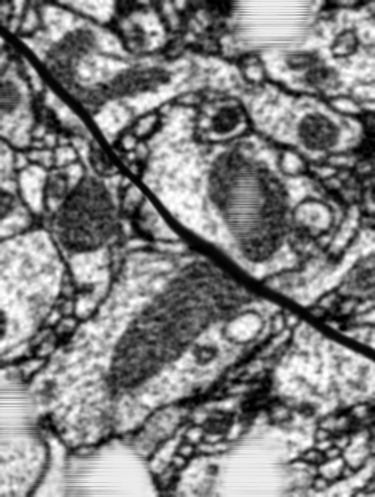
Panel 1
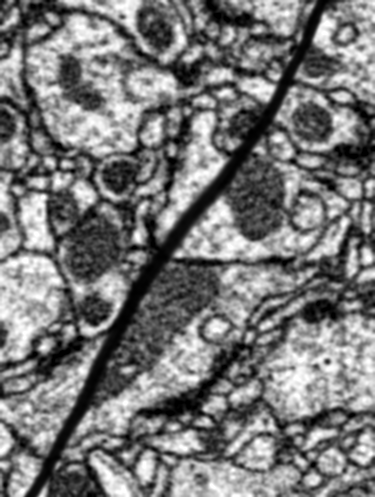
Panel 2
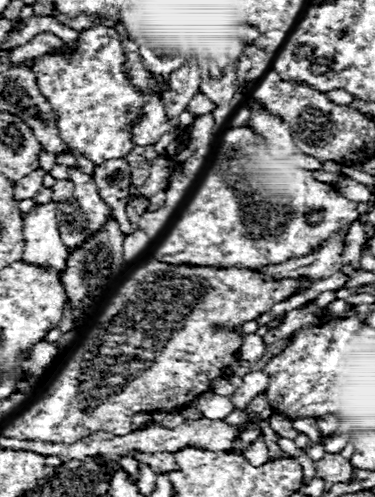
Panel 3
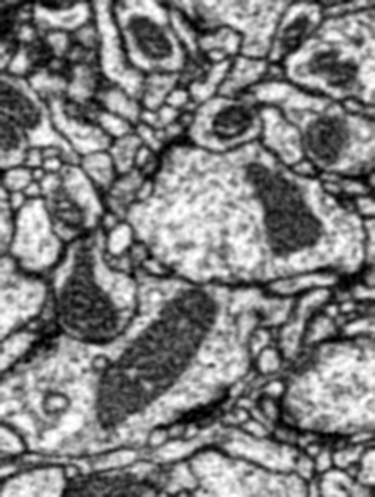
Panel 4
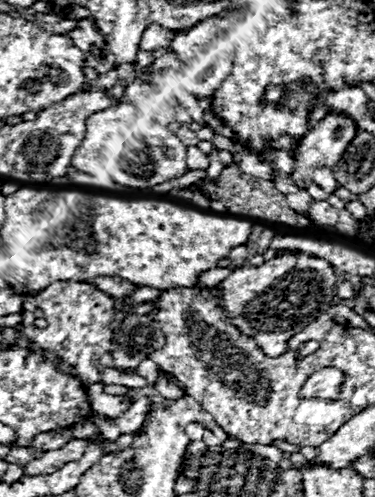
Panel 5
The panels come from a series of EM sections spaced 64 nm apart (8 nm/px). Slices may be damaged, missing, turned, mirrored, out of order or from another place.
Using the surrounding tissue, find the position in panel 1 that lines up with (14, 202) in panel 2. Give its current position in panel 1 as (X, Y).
(15, 182)

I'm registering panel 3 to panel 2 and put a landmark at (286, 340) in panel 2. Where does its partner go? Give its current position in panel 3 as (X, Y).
(286, 339)

